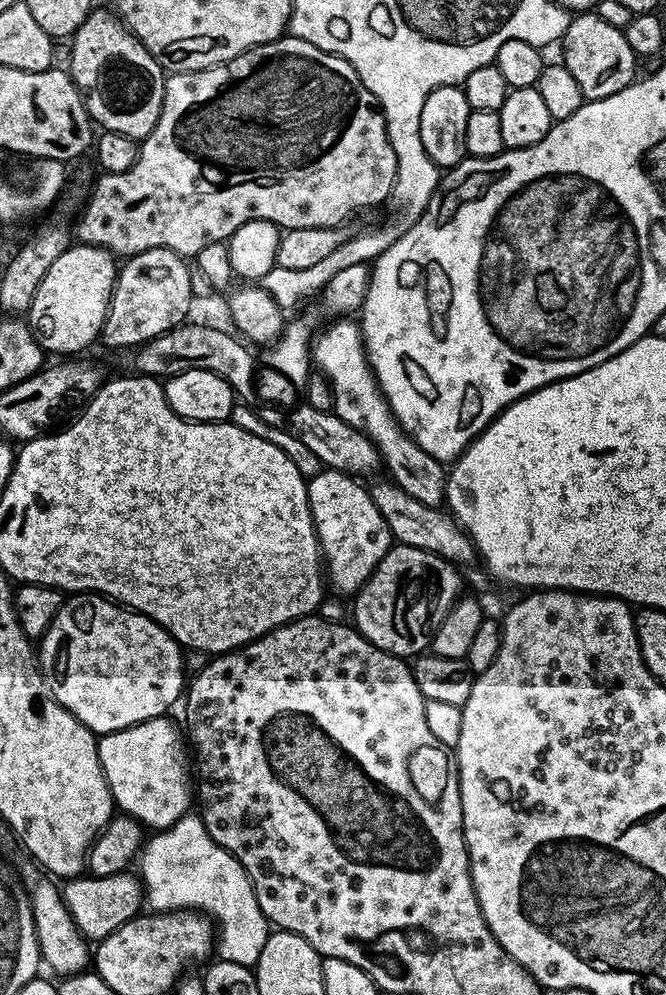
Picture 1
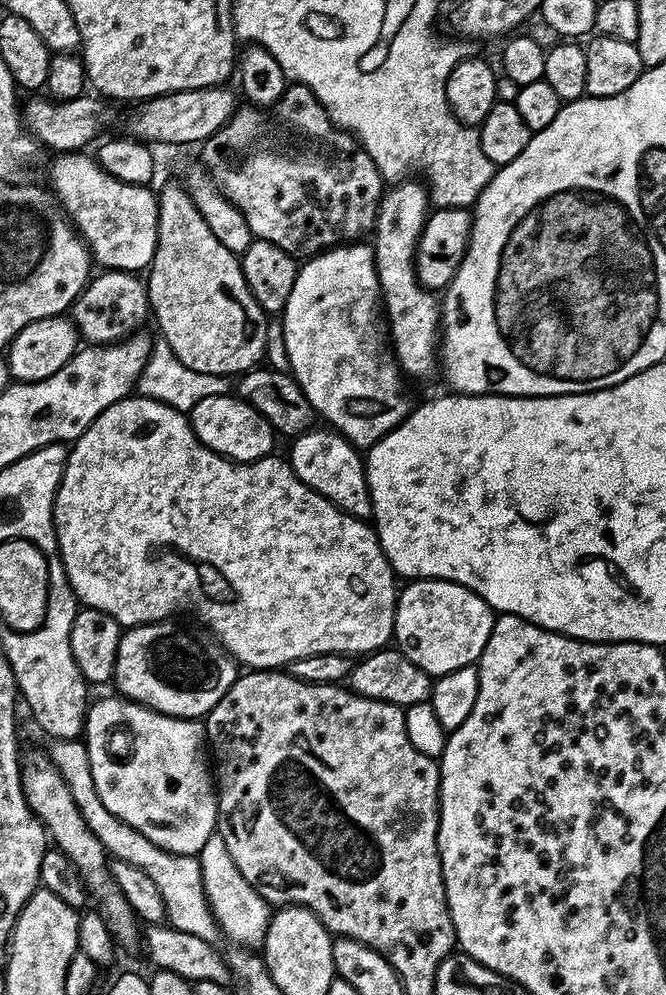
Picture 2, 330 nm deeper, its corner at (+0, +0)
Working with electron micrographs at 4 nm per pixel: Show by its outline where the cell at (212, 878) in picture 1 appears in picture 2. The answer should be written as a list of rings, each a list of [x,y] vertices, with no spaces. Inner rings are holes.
[[[214,834],[202,846],[198,854],[204,893],[208,905],[212,907],[212,916],[216,919],[217,929],[232,939],[231,943],[241,947],[258,948],[263,945],[270,919],[270,905],[264,901],[262,894],[242,878],[242,870],[234,866],[234,858],[230,858],[230,850],[226,850],[226,842],[222,842],[219,834]]]

